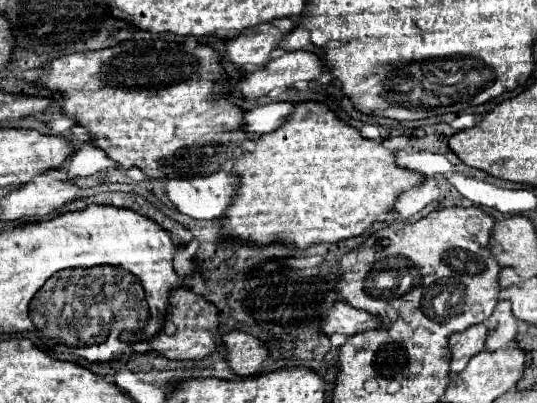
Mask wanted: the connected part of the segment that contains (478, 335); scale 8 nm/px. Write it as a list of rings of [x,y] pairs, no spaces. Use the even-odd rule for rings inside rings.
[[[477,323],[461,333],[453,333],[449,339],[451,373],[463,371],[465,363],[469,363],[469,359],[477,355],[477,351],[485,349],[485,339],[487,339],[487,327],[483,323]]]

